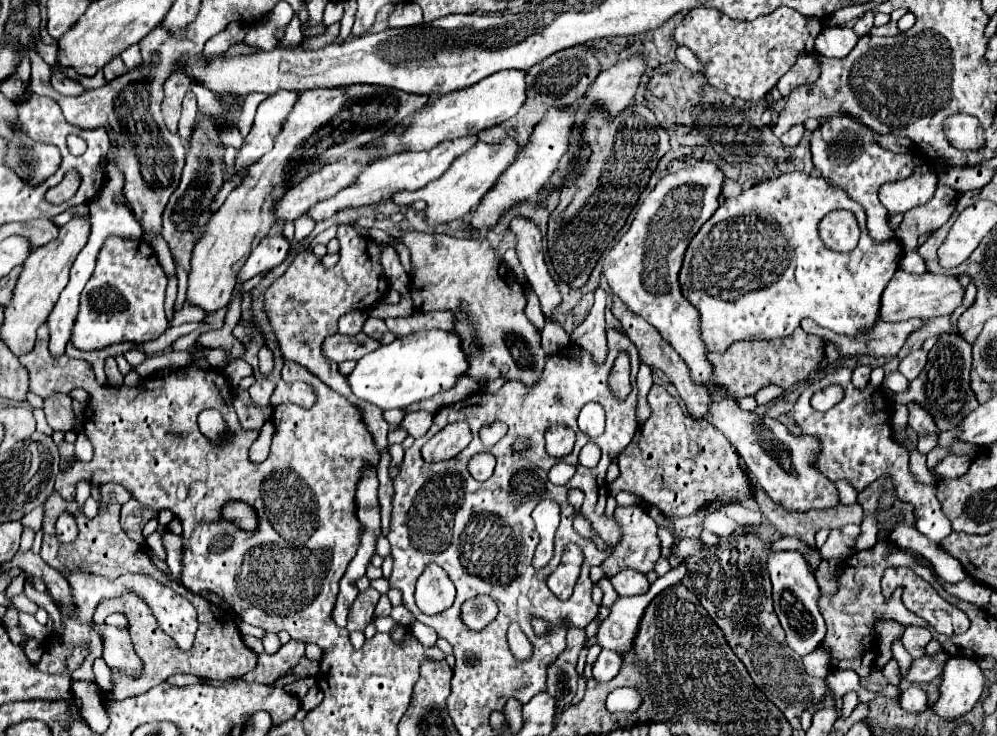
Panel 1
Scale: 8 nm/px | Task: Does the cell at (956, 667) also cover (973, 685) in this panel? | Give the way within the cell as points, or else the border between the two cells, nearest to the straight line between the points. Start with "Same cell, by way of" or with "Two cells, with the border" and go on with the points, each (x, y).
Same cell, by way of (961, 680)

